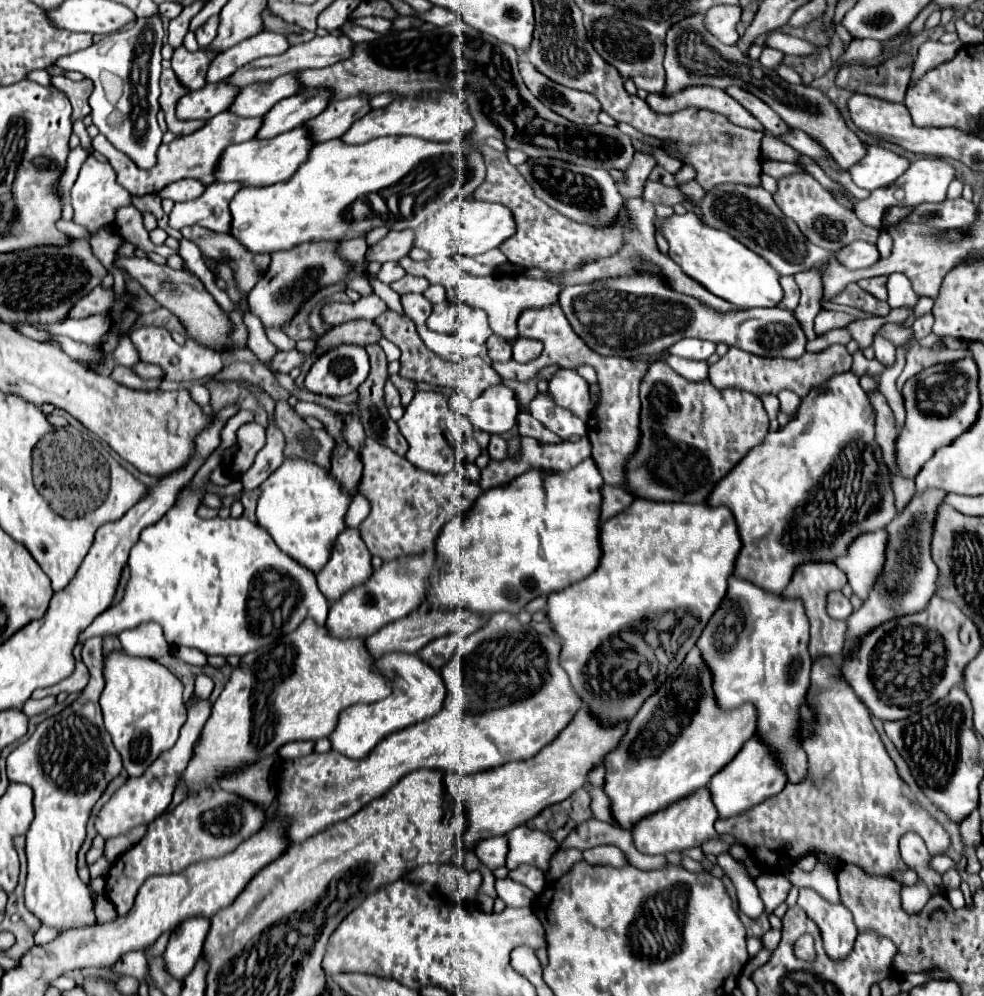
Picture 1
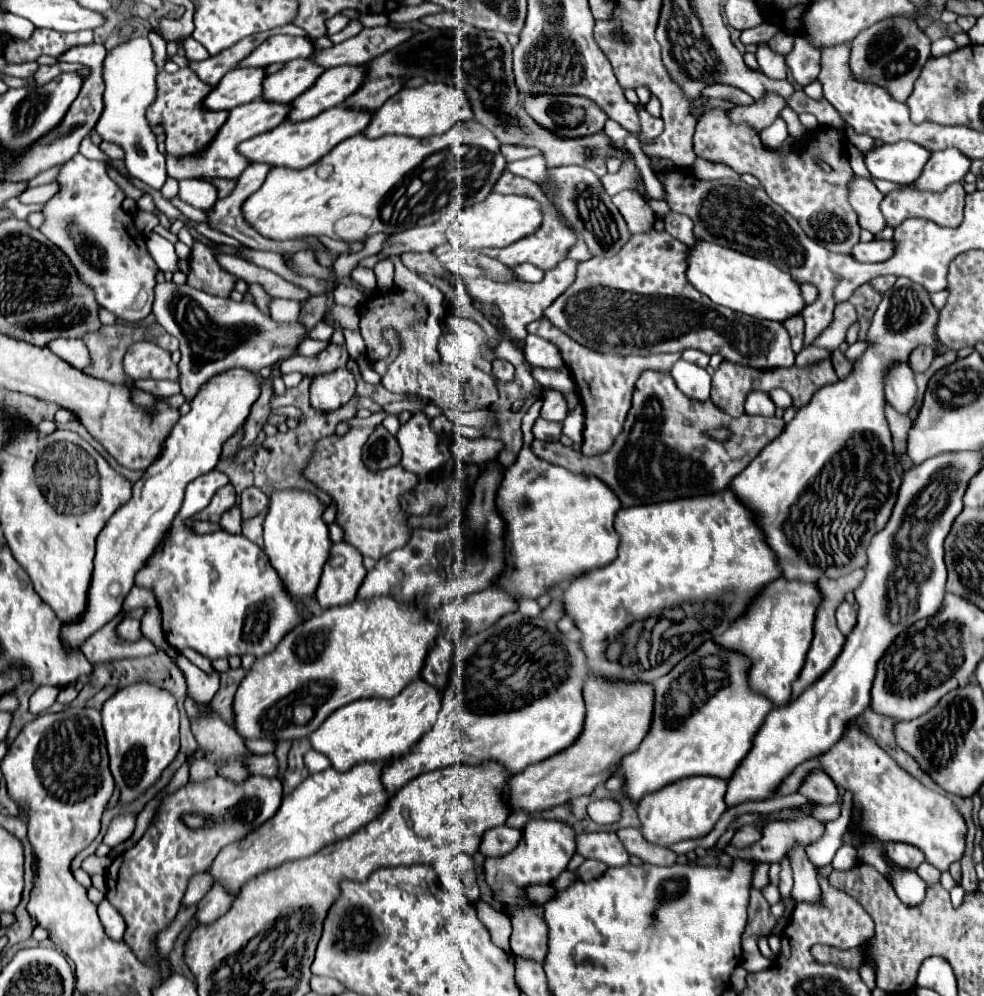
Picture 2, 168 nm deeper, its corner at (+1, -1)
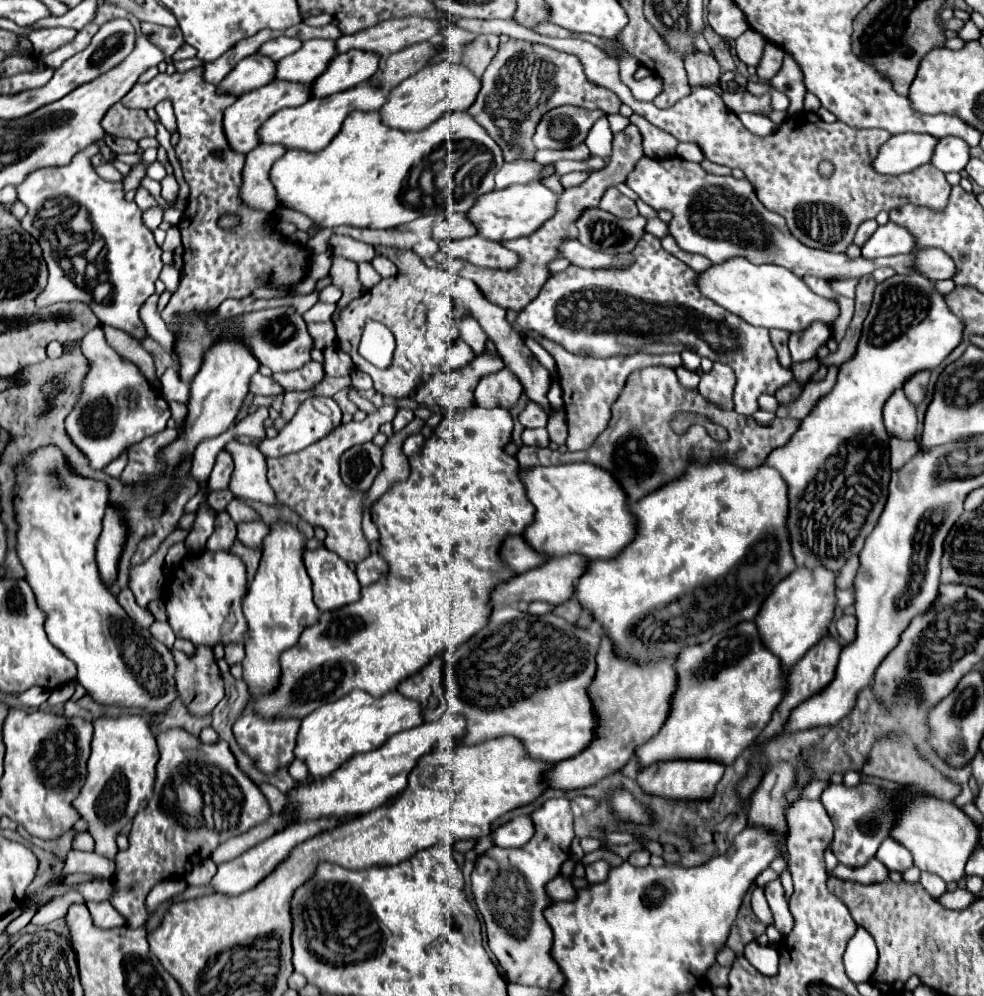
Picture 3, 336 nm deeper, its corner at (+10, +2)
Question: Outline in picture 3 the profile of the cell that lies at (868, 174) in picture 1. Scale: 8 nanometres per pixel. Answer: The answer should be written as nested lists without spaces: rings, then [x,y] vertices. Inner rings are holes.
[[[896,134],[878,152],[874,168],[880,174],[904,174],[930,162],[938,138],[928,134]]]

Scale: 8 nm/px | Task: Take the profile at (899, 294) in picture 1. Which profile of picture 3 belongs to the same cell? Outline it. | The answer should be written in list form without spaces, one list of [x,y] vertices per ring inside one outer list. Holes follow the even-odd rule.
[[[896,274],[876,286],[870,314],[863,322],[856,356],[840,368],[832,392],[826,394],[802,420],[802,426],[792,436],[792,440],[784,448],[776,448],[766,460],[766,464],[782,474],[790,490],[788,528],[792,554],[798,566],[822,566],[838,572],[850,556],[860,554],[860,550],[864,548],[864,540],[876,526],[888,498],[890,440],[882,422],[882,406],[890,398],[890,394],[902,388],[904,382],[916,372],[938,368],[944,358],[962,342],[962,334],[964,322],[952,314],[944,300],[944,294],[940,294],[928,278],[918,274]]]

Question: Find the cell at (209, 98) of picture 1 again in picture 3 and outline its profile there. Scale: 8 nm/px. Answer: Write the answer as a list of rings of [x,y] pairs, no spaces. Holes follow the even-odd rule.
[[[256,52],[252,56],[246,56],[236,64],[236,68],[222,80],[218,86],[220,92],[230,94],[246,94],[254,88],[260,88],[268,82],[272,82],[276,76],[276,62],[272,62],[268,56]]]

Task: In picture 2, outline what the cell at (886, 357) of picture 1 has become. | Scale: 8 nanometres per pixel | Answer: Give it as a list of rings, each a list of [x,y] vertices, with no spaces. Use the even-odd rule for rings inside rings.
[[[889,363],[889,375],[885,375],[885,397],[899,411],[909,413],[915,403],[915,379],[907,363]]]

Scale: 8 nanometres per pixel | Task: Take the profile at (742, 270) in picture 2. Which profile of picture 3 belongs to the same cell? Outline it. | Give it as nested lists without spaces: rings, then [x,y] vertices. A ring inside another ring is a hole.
[[[732,258],[724,264],[714,264],[698,276],[698,286],[704,296],[722,308],[730,310],[752,326],[762,326],[768,330],[778,328],[794,334],[804,332],[812,322],[824,322],[832,328],[840,312],[836,300],[814,294],[804,280],[794,276],[790,270],[774,264],[756,266],[744,258]]]

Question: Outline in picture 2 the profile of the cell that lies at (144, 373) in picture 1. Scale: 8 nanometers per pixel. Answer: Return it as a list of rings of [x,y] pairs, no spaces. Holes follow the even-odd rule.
[[[53,339],[53,343],[49,345],[55,351],[55,355],[59,355],[61,359],[65,359],[77,369],[85,369],[85,365],[89,365],[91,361],[91,355],[83,339]]]

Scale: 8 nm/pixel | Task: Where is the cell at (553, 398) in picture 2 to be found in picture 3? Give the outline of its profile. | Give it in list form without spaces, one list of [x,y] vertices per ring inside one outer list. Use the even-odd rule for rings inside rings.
[[[528,402],[526,408],[520,412],[520,424],[524,428],[544,428],[546,422],[548,422],[548,416],[536,402]]]

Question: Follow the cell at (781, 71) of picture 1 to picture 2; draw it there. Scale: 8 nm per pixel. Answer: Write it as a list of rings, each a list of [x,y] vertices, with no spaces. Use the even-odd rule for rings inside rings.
[[[759,43],[759,49],[757,49],[757,61],[759,61],[759,69],[773,77],[773,79],[785,79],[787,77],[787,63],[781,55],[775,55],[767,43]]]

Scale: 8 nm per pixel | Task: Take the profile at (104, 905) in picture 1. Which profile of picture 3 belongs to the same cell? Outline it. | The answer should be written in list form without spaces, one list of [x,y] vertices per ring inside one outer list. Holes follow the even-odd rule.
[[[86,902],[94,924],[100,928],[112,928],[112,926],[124,926],[124,916],[110,904],[110,902]]]

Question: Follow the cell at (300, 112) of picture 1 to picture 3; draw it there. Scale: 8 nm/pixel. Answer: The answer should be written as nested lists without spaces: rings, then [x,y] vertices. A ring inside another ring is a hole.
[[[360,50],[336,54],[324,74],[312,82],[312,96],[324,98],[372,78],[378,70],[378,60],[380,56]]]

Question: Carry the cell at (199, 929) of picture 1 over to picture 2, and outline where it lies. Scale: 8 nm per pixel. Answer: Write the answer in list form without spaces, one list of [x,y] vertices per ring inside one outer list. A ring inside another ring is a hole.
[[[213,887],[199,903],[197,903],[197,911],[195,911],[195,919],[199,925],[209,925],[213,923],[219,915],[223,915],[229,907],[231,907],[233,895],[225,893],[223,887]]]

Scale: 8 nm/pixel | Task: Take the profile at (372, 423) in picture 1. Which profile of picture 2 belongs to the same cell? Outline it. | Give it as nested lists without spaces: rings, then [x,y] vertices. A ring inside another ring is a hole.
[[[377,425],[375,431],[369,435],[369,443],[363,447],[363,461],[369,469],[387,469],[393,465],[399,465],[401,459],[401,447],[383,425]]]

